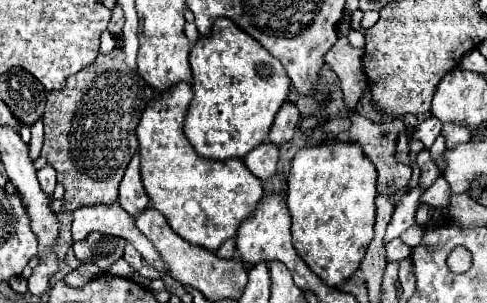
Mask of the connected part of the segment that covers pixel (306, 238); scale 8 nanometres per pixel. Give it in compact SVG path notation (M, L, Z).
M327 141L303 147L287 179L287 207L291 213L293 247L307 267L329 287L349 279L373 239L377 171L357 143Z

